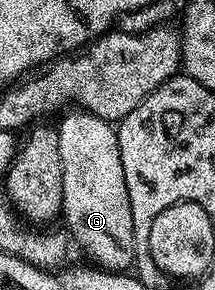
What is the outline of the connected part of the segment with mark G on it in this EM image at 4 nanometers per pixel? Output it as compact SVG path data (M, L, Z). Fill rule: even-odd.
M72 110L64 115L59 117L58 123L63 223L68 223L66 228L71 239L75 243L77 240L101 269L127 273L136 262L134 218L130 214L130 194L126 190L126 174L122 174L116 128L109 121L83 110Z

